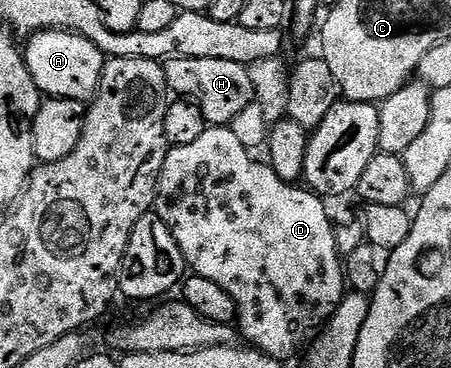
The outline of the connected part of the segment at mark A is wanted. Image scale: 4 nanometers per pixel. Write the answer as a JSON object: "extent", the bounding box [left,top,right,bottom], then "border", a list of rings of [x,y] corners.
{"extent":[23,32,107,102],"border":[[[38,32],[28,37],[23,55],[35,78],[35,86],[46,97],[67,98],[82,102],[92,101],[101,87],[101,75],[105,69],[107,57],[87,38],[74,32]]]}

